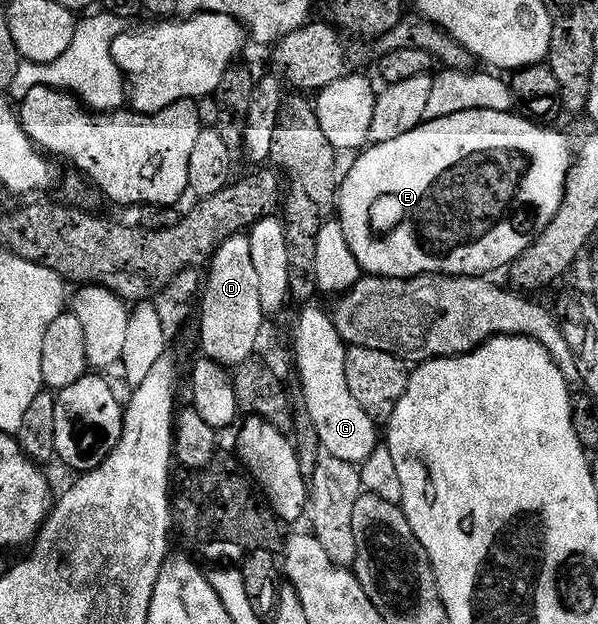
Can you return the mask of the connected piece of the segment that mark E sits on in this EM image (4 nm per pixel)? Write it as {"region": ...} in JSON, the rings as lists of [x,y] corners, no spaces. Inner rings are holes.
{"region":[[[464,110],[458,114],[452,114],[451,116],[443,116],[442,118],[431,118],[416,126],[411,132],[403,132],[403,136],[395,136],[395,140],[387,140],[386,142],[372,143],[368,148],[362,149],[360,153],[356,155],[357,158],[353,162],[353,167],[349,171],[344,171],[343,177],[339,182],[339,193],[336,198],[335,213],[336,217],[341,223],[343,228],[343,236],[347,238],[347,244],[351,248],[351,252],[355,256],[355,260],[361,265],[362,271],[366,275],[374,278],[414,278],[420,274],[450,274],[451,276],[471,276],[476,278],[478,276],[492,275],[492,270],[501,270],[504,268],[512,267],[516,262],[517,257],[523,253],[524,250],[530,246],[534,238],[538,234],[541,234],[546,228],[547,224],[551,224],[551,220],[555,216],[555,212],[559,212],[559,208],[563,204],[563,196],[565,195],[565,185],[567,184],[567,176],[569,175],[569,169],[573,166],[573,159],[575,157],[574,151],[569,151],[569,142],[561,134],[556,134],[553,130],[545,130],[544,125],[538,124],[528,117],[522,116],[517,112],[510,112],[504,114],[503,112],[491,112],[490,110]]]}

